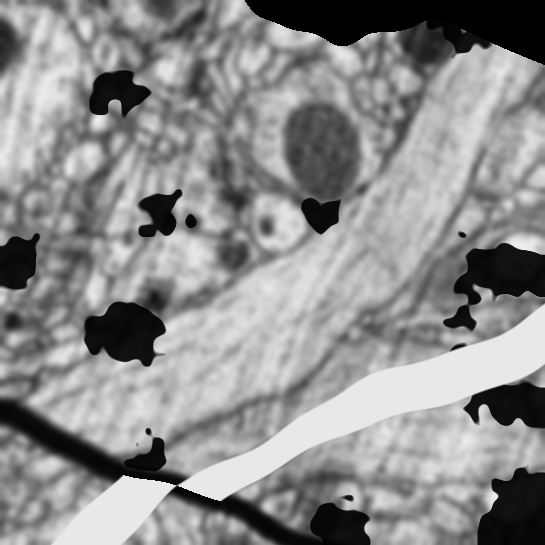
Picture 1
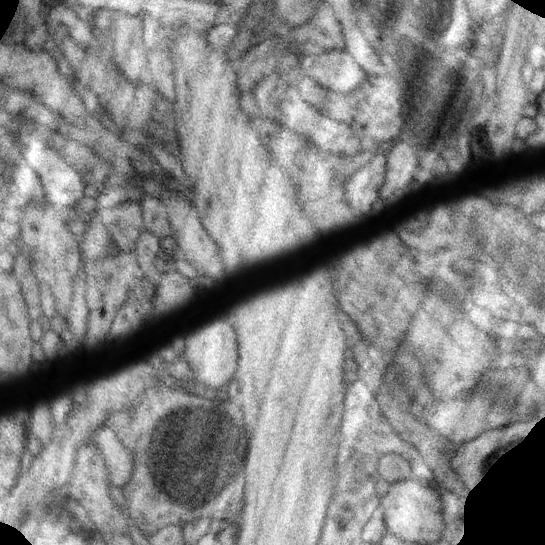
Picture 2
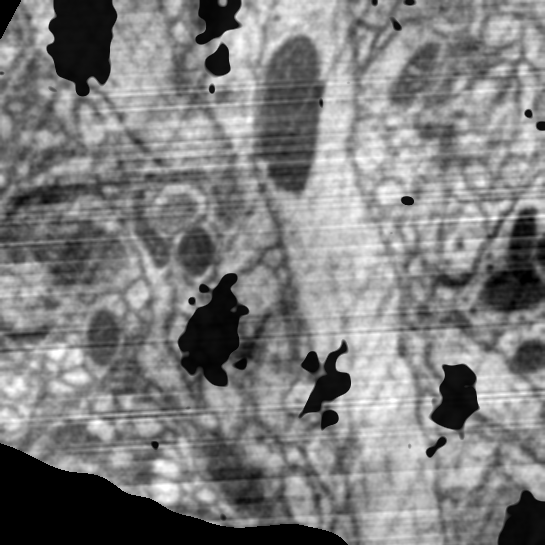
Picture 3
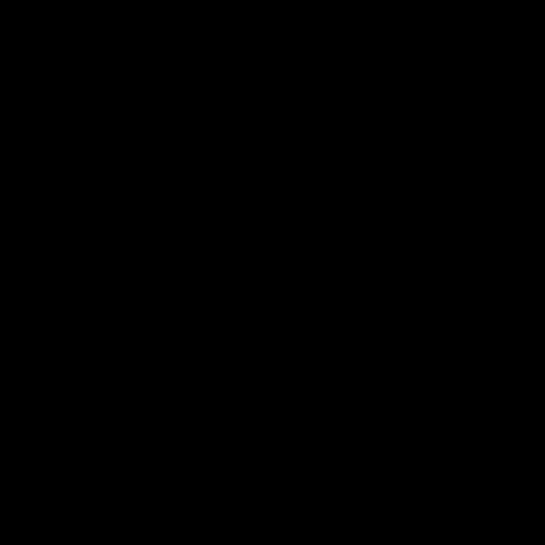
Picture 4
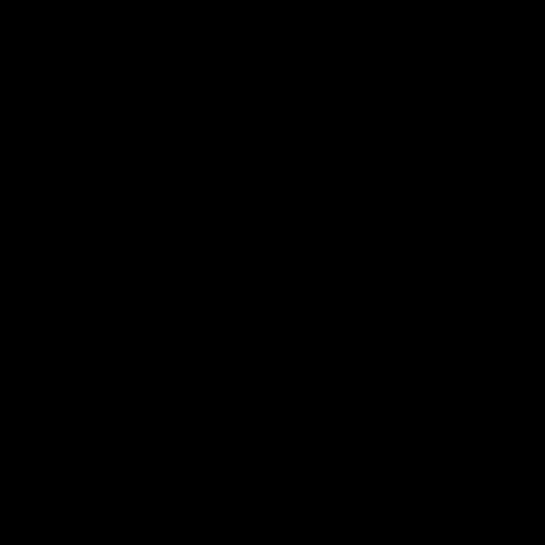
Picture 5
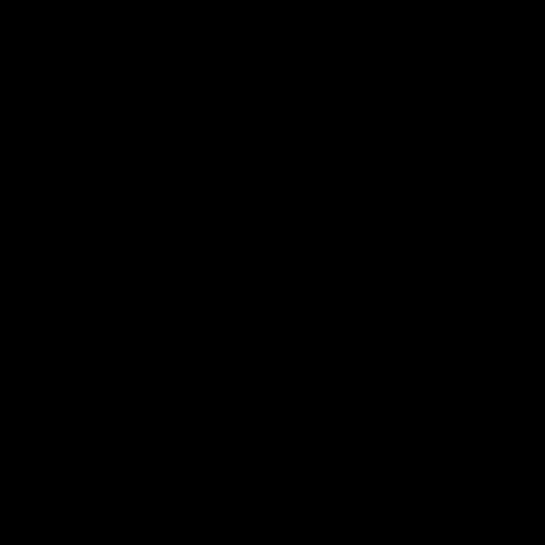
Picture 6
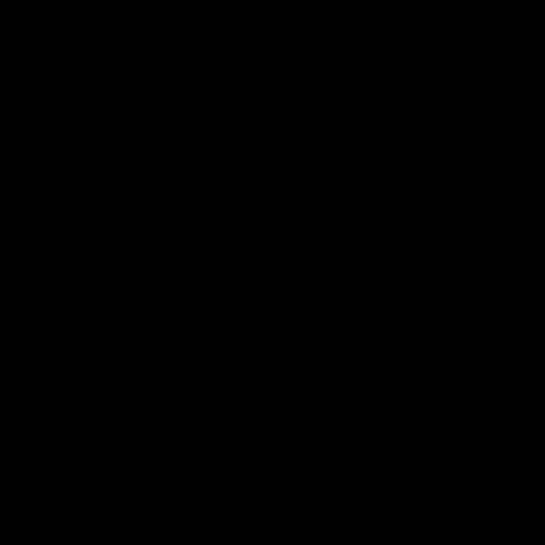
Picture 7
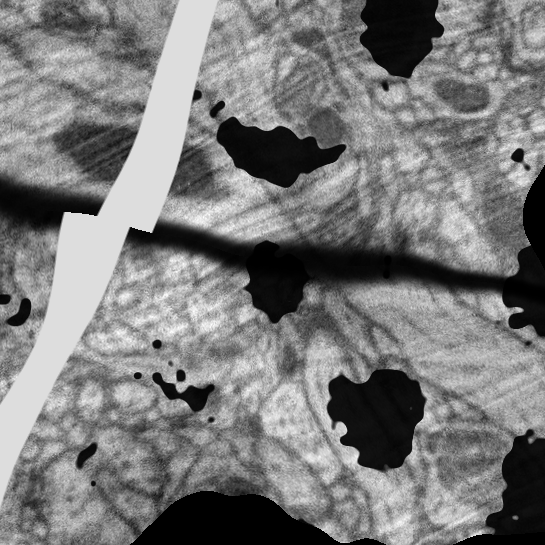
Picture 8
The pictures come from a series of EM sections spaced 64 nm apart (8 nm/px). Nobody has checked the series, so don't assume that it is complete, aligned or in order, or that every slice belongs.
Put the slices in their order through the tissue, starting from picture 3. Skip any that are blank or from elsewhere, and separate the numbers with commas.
3, 8, 1, 2

